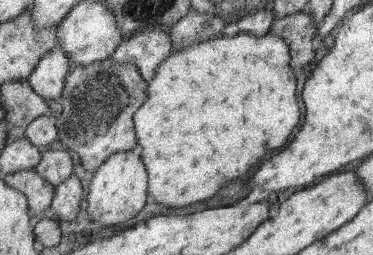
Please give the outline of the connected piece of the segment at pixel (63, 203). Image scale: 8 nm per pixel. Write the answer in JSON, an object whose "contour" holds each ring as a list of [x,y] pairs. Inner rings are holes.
{"contour":[[[74,173],[65,182],[56,186],[56,197],[53,199],[49,215],[53,213],[61,220],[77,218],[83,200],[83,184]]]}

